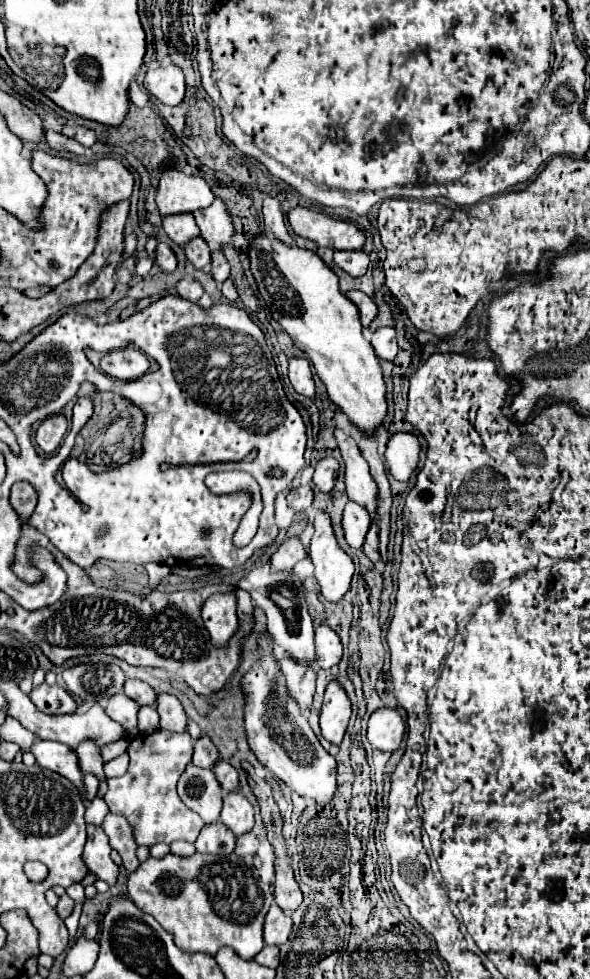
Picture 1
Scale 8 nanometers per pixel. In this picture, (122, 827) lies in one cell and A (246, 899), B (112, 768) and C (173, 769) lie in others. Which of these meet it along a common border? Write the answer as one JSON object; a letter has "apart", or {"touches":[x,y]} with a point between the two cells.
{"A":{"touches":[135,869]},"B":"apart","C":{"touches":[128,823]}}

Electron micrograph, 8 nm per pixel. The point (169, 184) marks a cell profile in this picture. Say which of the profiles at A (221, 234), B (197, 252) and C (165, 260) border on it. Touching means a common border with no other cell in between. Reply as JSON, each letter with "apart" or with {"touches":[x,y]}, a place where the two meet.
{"A":{"touches":[205,207]},"B":"apart","C":"apart"}

